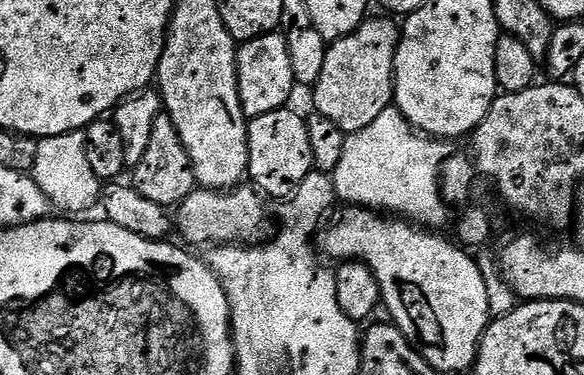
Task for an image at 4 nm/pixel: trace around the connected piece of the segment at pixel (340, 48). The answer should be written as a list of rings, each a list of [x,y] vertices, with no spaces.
[[[373,17],[327,48],[324,71],[312,87],[313,108],[320,115],[328,115],[347,135],[368,127],[380,111],[391,108],[394,99],[394,60],[400,29],[382,17]]]

